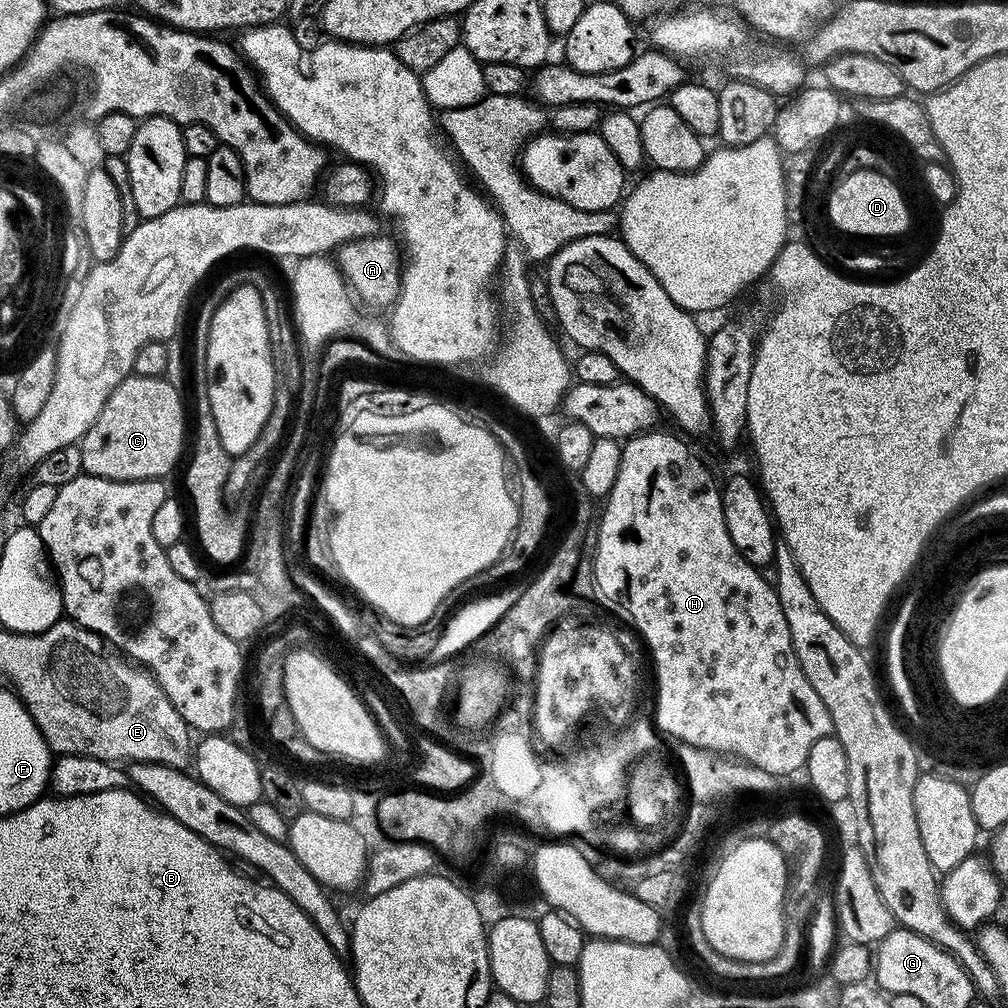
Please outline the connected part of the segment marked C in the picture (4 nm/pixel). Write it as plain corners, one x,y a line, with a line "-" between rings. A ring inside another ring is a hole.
164,376
126,377
106,398
106,406
78,442
79,448
81,469
89,476
111,480
168,478
180,460
180,451
186,448
179,390

